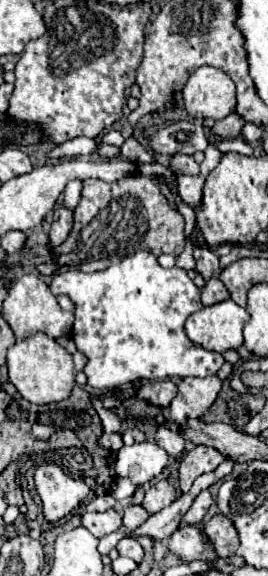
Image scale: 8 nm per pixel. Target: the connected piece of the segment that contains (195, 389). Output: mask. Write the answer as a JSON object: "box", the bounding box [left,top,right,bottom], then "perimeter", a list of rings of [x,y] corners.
{"box":[170,374,222,422],"perimeter":[[[218,374],[206,378],[182,378],[178,382],[178,394],[170,404],[170,418],[184,422],[186,418],[202,418],[202,414],[214,404],[222,380]]]}

